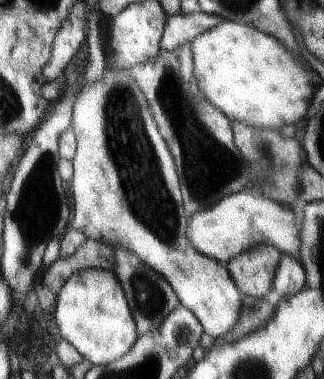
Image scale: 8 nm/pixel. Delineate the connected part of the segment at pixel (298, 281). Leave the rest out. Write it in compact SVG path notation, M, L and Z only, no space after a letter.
M282 253L281 264L278 265L274 281L275 299L288 298L300 293L308 282L305 267L298 257Z

